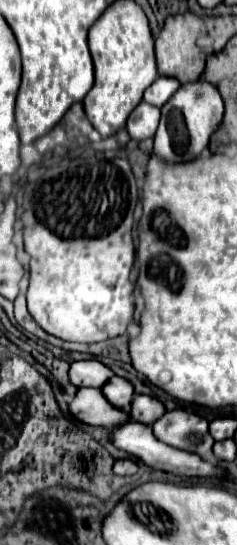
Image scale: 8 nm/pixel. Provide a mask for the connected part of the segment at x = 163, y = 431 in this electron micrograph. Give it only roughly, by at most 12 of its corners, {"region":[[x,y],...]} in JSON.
{"region":[[176,408],[152,424],[168,446],[212,452],[208,420]]}

